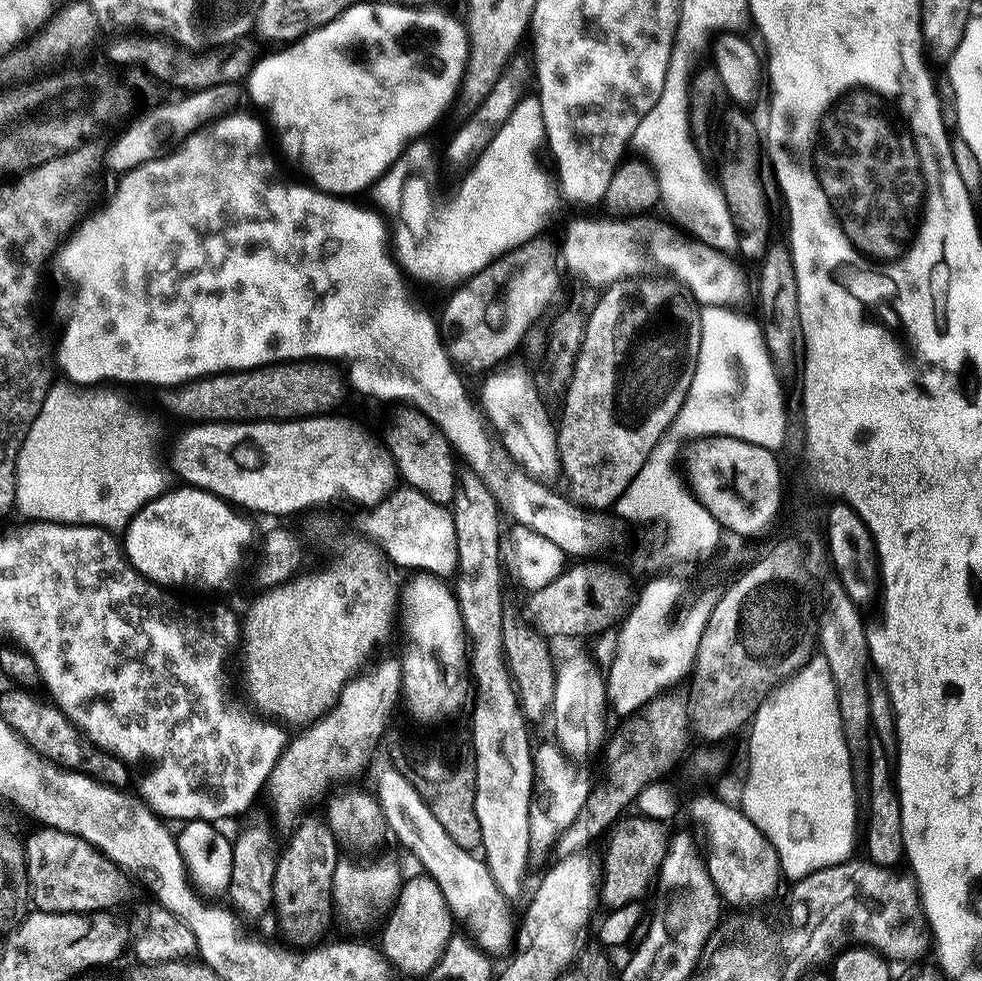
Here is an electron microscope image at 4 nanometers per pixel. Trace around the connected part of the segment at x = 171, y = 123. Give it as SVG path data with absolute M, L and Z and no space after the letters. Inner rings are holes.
M239 83L220 84L208 89L189 91L181 96L181 100L172 100L169 104L150 108L137 120L132 121L112 145L107 145L107 167L112 167L116 174L123 174L156 159L169 146L179 144L193 132L198 132L220 117L229 115L239 105L236 103L239 102L240 96L242 100L242 88Z

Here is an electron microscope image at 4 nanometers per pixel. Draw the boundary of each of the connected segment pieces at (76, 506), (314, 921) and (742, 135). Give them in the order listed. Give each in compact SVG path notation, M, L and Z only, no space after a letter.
M73 382L53 383L48 393L44 395L42 406L32 423L27 425L23 433L20 450L16 454L16 502L15 511L25 512L27 519L32 522L50 520L53 525L93 524L96 528L123 530L132 521L132 515L144 504L149 504L156 496L166 491L164 484L164 468L156 457L156 428L152 420L136 404L131 404L120 392L115 392L112 386L81 386Z
M304 818L291 829L292 837L288 845L283 845L282 851L276 857L276 869L274 870L274 886L272 887L272 908L274 916L280 919L280 932L285 936L289 945L304 950L309 946L316 946L325 939L324 931L328 928L332 916L334 920L334 901L332 898L332 883L338 867L336 860L336 844L338 837L332 833L331 828L323 819L308 820Z
M740 106L729 107L729 112L724 116L724 161L720 164L720 177L718 183L722 194L726 198L726 206L730 210L730 218L736 227L736 246L739 255L746 259L759 261L768 250L770 237L768 231L772 228L772 216L768 213L768 204L760 200L764 196L764 184L760 181L760 160L762 164L762 132L756 129L756 124L747 116L745 109Z

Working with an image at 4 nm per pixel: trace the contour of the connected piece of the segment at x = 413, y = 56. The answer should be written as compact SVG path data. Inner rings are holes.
M357 2L354 5L350 5L348 9L344 12L338 14L337 17L330 22L326 22L325 25L322 25L320 28L314 29L312 32L307 32L303 37L299 40L291 41L287 46L281 47L284 48L281 52L272 52L269 56L266 54L261 55L256 63L252 67L252 72L249 73L246 79L246 96L250 99L254 100L258 107L261 108L259 111L263 113L266 117L268 115L267 123L270 125L272 123L272 128L276 131L276 140L280 143L280 148L284 151L284 156L286 159L289 160L290 163L296 164L296 168L298 171L301 172L303 179L307 181L307 183L311 184L313 188L320 189L321 192L331 192L334 196L339 196L341 198L348 198L351 197L356 190L362 189L364 186L365 188L370 184L373 183L377 178L380 177L384 173L384 171L392 165L395 158L401 155L401 151L403 146L407 142L411 142L417 138L423 137L425 135L424 131L427 128L430 128L434 124L434 120L437 118L438 114L445 108L446 104L449 102L450 98L452 99L455 97L456 89L460 87L460 77L462 75L462 65L468 59L468 29L465 27L463 23L460 24L458 21L455 20L454 17L451 16L448 12L443 12L440 8L407 8L404 4L363 4L363 2Z

